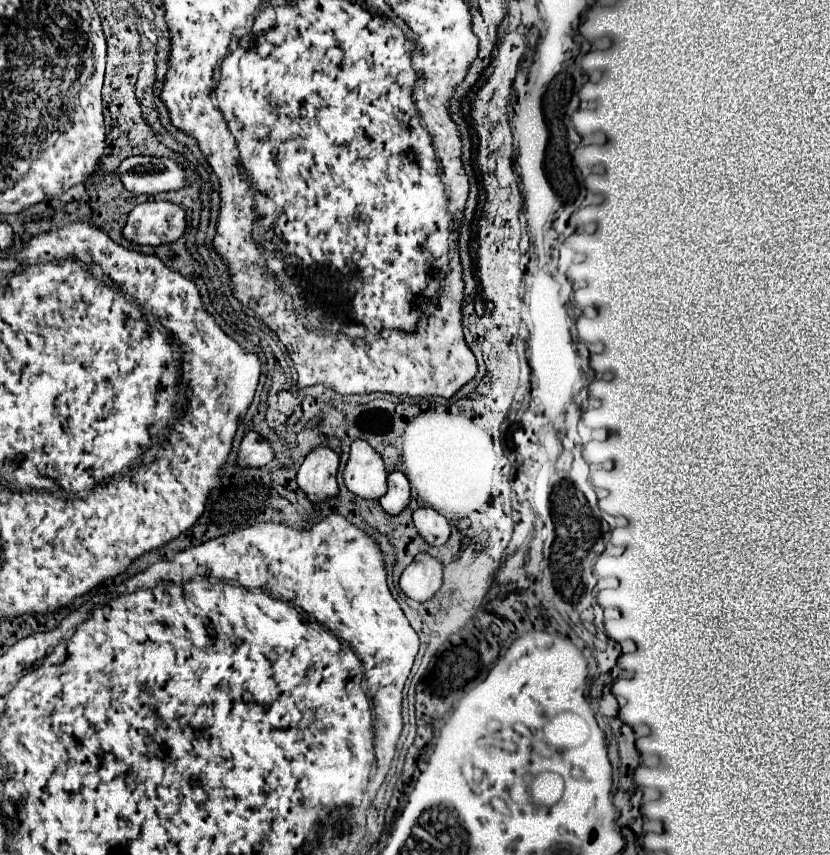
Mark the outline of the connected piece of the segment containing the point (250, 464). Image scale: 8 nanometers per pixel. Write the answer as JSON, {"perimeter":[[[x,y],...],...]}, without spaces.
{"perimeter":[[[246,432],[242,438],[240,450],[238,450],[238,460],[236,466],[240,468],[262,468],[274,458],[274,452],[270,444],[258,436],[256,432]]]}

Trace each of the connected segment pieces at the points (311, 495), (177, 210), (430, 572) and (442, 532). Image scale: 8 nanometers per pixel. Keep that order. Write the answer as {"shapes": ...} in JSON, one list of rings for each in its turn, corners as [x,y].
{"shapes":[[[[324,446],[312,450],[300,464],[296,482],[312,504],[338,496],[338,484],[336,484],[338,464],[340,464],[338,454]]],[[[152,200],[138,204],[122,228],[122,236],[134,244],[160,246],[176,242],[186,228],[184,210],[178,204]]],[[[418,554],[412,564],[402,572],[400,588],[402,592],[416,600],[416,602],[428,602],[442,586],[442,564],[440,560]]],[[[432,508],[414,510],[414,526],[418,536],[430,546],[442,546],[450,536],[450,522]]]]}

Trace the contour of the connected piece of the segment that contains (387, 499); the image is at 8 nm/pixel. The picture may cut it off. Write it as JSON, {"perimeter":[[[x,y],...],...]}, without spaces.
{"perimeter":[[[402,472],[388,474],[388,492],[382,496],[380,506],[386,514],[396,516],[410,504],[410,482]]]}

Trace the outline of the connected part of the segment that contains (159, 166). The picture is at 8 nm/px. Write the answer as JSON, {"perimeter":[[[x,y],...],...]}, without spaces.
{"perimeter":[[[126,158],[116,168],[116,176],[132,194],[158,194],[168,190],[180,190],[186,186],[184,168],[170,158]]]}

